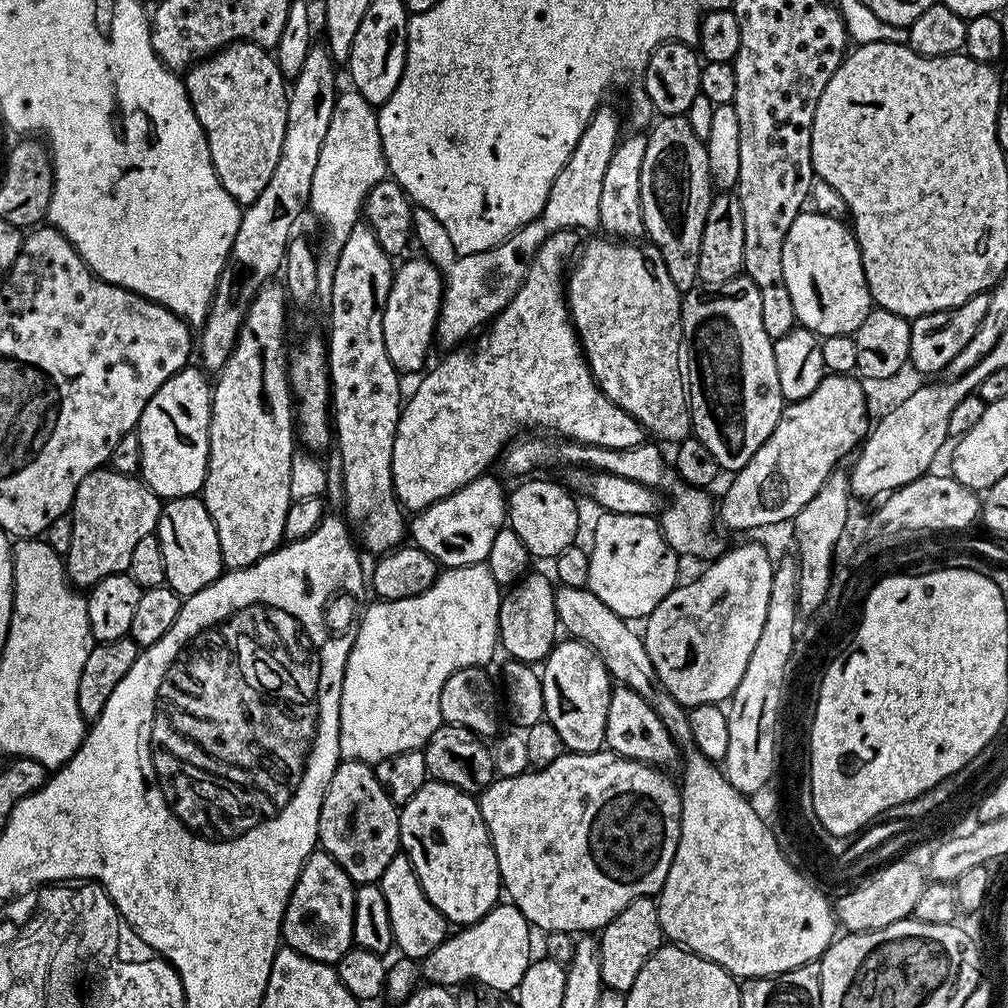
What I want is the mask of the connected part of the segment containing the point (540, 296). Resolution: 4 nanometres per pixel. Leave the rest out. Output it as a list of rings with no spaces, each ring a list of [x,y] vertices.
[[[570,231],[559,232],[550,238],[546,238],[546,242],[538,250],[538,254],[534,258],[534,262],[522,282],[518,294],[514,294],[512,301],[487,325],[486,331],[488,333],[481,338],[480,345],[476,348],[476,356],[472,352],[460,352],[464,350],[449,351],[445,355],[448,357],[437,368],[430,369],[431,367],[429,367],[419,377],[419,379],[421,378],[420,385],[413,390],[412,397],[409,400],[407,397],[406,403],[403,405],[400,421],[396,427],[396,437],[394,438],[392,489],[396,491],[396,499],[400,501],[405,509],[411,510],[413,513],[418,513],[423,508],[431,506],[434,502],[438,502],[442,498],[454,494],[458,489],[463,488],[464,485],[472,483],[476,477],[485,475],[491,469],[488,467],[495,460],[497,463],[498,457],[507,449],[509,444],[513,443],[517,437],[527,433],[529,430],[540,430],[536,428],[545,428],[548,432],[557,432],[558,435],[564,436],[560,438],[568,442],[593,444],[599,448],[626,450],[630,446],[638,446],[639,444],[645,443],[646,433],[640,423],[630,414],[626,414],[626,410],[622,410],[622,406],[610,402],[610,398],[606,398],[606,394],[597,386],[596,380],[592,376],[592,371],[588,365],[588,359],[584,357],[584,350],[580,346],[580,337],[576,335],[576,327],[572,324],[572,317],[568,311],[568,302],[566,299],[566,269],[578,252],[576,236],[577,233],[575,231]]]

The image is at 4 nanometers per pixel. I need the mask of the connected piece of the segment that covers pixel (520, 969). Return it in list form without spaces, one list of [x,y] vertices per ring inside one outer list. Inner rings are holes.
[[[510,902],[492,908],[478,923],[459,929],[458,934],[445,937],[430,955],[420,962],[427,983],[456,988],[470,979],[476,980],[498,994],[515,991],[533,959],[532,927],[526,917]]]

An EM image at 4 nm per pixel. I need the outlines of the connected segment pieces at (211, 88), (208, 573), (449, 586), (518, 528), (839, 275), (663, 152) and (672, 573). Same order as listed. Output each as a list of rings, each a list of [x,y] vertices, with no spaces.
[[[229,44],[227,48],[221,48],[193,64],[187,69],[183,81],[194,114],[206,134],[214,170],[226,194],[230,194],[230,198],[234,198],[241,206],[253,204],[258,194],[266,190],[266,182],[270,182],[274,166],[278,166],[278,154],[282,154],[282,138],[286,134],[288,88],[286,77],[276,65],[275,55],[269,49],[260,48],[256,44]]]
[[[199,495],[164,500],[154,535],[162,546],[167,587],[173,588],[181,598],[198,594],[198,590],[210,586],[222,574],[224,559],[218,546],[218,530]]]
[[[487,563],[471,564],[461,568],[449,568],[437,575],[436,581],[426,591],[414,598],[401,600],[377,599],[376,604],[369,603],[363,609],[358,621],[354,646],[350,650],[350,658],[346,662],[344,681],[342,682],[342,698],[340,699],[340,755],[344,760],[361,760],[364,764],[375,766],[379,760],[390,758],[394,754],[402,754],[406,750],[420,750],[428,743],[430,734],[441,726],[440,707],[438,698],[442,694],[442,686],[454,670],[462,670],[466,666],[491,665],[492,655],[498,652],[499,634],[499,608],[502,599],[502,585],[494,582],[494,574],[490,574]]]
[[[528,478],[520,484],[516,489],[511,489],[508,496],[508,514],[507,523],[514,530],[514,534],[518,534],[518,538],[522,538],[522,542],[526,542],[526,550],[534,558],[540,556],[548,556],[555,558],[558,554],[562,554],[562,550],[566,550],[571,544],[577,543],[576,531],[580,528],[580,512],[576,509],[576,504],[572,501],[572,496],[560,484],[555,484],[552,480],[532,480],[536,478]]]
[[[804,210],[794,218],[794,222],[790,222],[790,234],[786,234],[786,242],[782,242],[782,275],[786,277],[786,286],[790,289],[799,327],[808,328],[821,338],[830,334],[855,334],[866,314],[874,307],[872,295],[866,286],[866,274],[862,270],[856,233],[845,224],[836,216]]]
[[[687,115],[660,116],[651,125],[651,128],[652,132],[649,131],[647,133],[648,145],[646,146],[646,158],[642,162],[642,218],[644,219],[644,231],[650,243],[662,254],[662,258],[666,262],[666,271],[670,274],[670,282],[674,282],[676,288],[687,290],[697,283],[698,254],[702,250],[702,226],[706,222],[706,210],[710,206],[714,195],[714,185],[712,183],[712,175],[710,174],[710,166],[708,165],[708,155],[706,154],[704,141],[697,138],[694,130],[690,130],[690,122]]]
[[[601,511],[599,515],[592,528],[592,544],[588,553],[588,588],[598,594],[598,598],[614,610],[614,614],[629,622],[643,621],[658,606],[658,602],[662,602],[662,598],[678,587],[676,575],[680,572],[681,561],[666,542],[656,516],[606,511]]]

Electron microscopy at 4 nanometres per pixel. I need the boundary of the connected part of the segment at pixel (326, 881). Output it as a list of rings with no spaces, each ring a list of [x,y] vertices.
[[[313,850],[306,858],[306,862],[298,874],[298,882],[290,894],[288,905],[284,911],[283,943],[306,958],[317,960],[323,964],[336,965],[354,947],[355,897],[356,888],[354,887],[354,882],[346,874],[346,870],[342,870],[340,863],[329,852]]]

